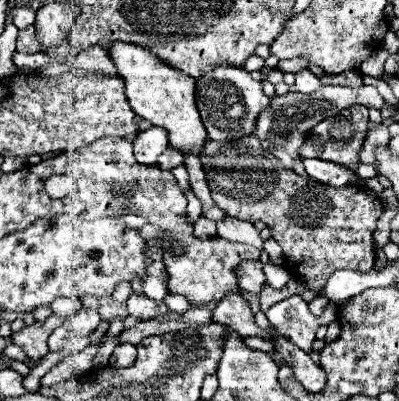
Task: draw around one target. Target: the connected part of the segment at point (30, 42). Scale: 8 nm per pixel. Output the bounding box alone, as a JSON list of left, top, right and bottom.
[17,25,43,55]

